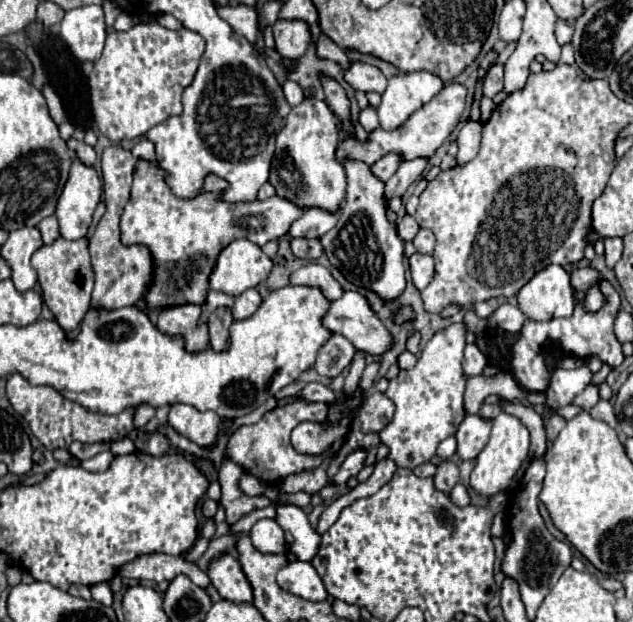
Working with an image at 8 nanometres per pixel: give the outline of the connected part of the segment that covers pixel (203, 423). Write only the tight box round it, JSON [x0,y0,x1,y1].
[168,404,218,446]

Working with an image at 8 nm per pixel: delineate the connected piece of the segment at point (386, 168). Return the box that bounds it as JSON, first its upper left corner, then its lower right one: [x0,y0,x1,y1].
[372,152,402,182]

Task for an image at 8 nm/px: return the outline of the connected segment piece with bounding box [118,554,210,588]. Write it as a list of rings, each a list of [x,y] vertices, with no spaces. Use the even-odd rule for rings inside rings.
[[[168,554],[140,556],[138,560],[134,560],[134,564],[122,566],[118,574],[130,580],[152,580],[152,582],[162,582],[162,580],[170,582],[178,574],[186,574],[196,586],[206,588],[210,584],[208,574],[202,572],[196,562],[184,560],[184,556],[168,556]]]

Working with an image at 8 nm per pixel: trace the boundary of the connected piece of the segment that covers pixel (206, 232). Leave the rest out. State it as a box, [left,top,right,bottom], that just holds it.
[120,158,302,310]

